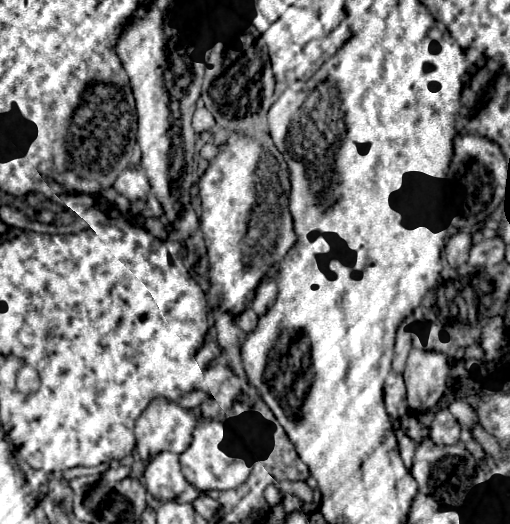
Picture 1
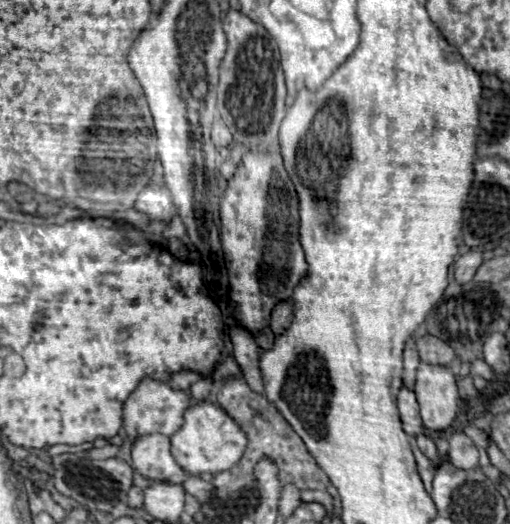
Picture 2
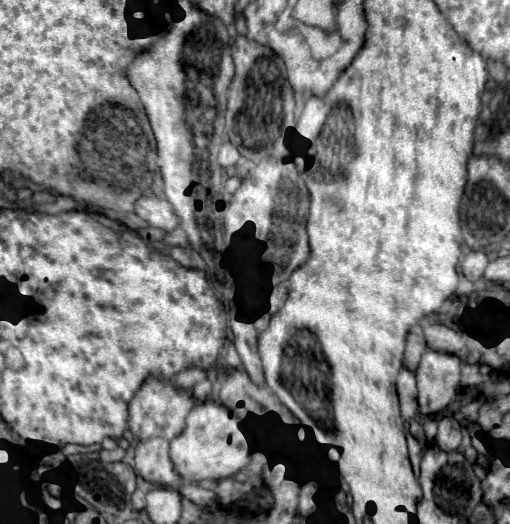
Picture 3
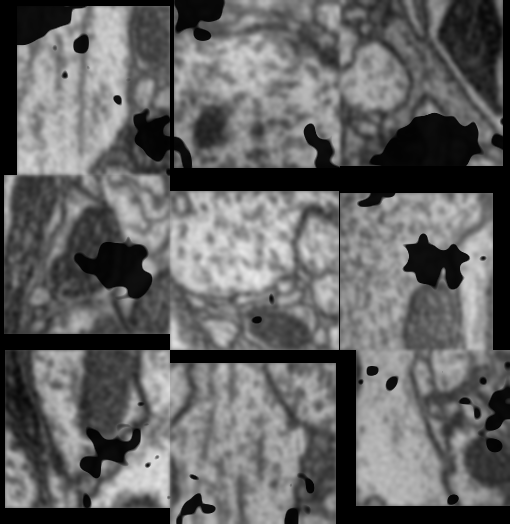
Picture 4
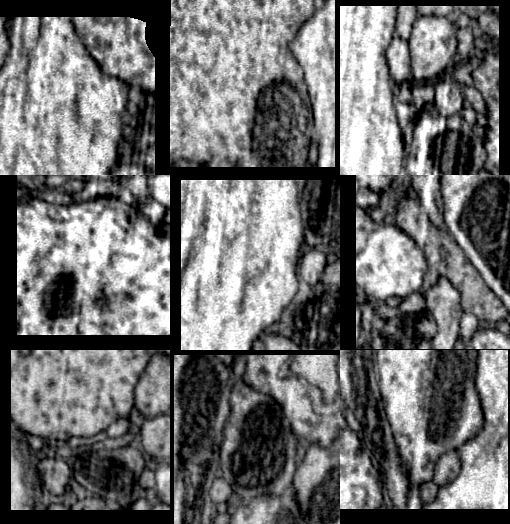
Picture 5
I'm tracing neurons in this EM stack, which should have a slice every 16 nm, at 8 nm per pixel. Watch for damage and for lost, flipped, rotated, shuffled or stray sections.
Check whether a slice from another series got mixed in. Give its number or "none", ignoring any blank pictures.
none

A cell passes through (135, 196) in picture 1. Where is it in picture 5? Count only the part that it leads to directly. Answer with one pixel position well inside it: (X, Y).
(164, 189)

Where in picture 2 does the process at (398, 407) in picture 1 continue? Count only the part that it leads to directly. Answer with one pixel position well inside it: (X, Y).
(408, 405)

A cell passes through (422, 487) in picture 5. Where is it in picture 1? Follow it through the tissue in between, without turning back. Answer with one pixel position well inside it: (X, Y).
(248, 321)

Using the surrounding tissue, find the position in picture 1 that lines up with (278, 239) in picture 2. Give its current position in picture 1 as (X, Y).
(266, 211)

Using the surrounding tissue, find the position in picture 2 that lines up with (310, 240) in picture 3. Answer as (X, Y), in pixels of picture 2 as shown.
(307, 253)

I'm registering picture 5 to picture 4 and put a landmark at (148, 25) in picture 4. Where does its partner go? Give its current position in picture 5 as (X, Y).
(319, 201)

